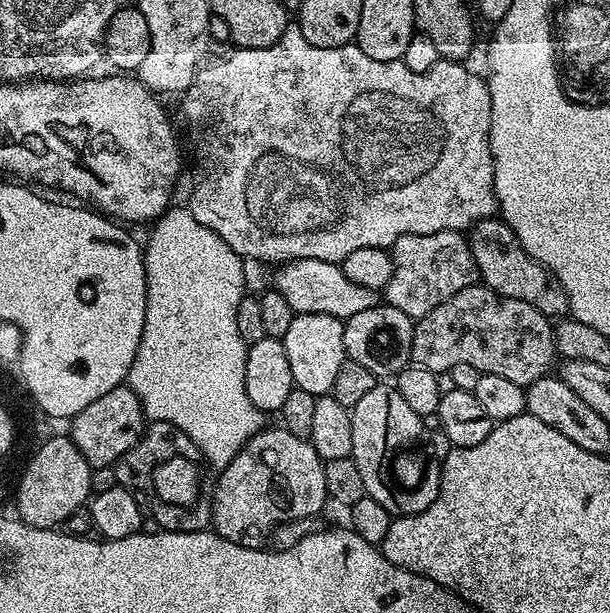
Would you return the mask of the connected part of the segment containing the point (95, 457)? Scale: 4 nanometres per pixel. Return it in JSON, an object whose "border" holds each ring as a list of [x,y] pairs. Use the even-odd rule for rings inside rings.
{"border":[[[123,383],[108,391],[108,395],[100,395],[96,403],[88,403],[84,411],[69,418],[68,436],[72,443],[76,443],[80,455],[84,455],[91,470],[109,469],[124,454],[132,451],[132,447],[136,447],[147,424],[148,418],[142,409],[140,399],[130,390],[129,384]]]}

